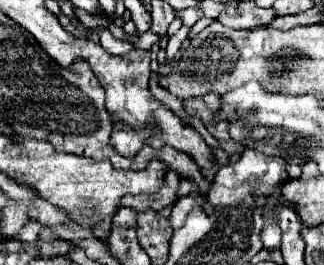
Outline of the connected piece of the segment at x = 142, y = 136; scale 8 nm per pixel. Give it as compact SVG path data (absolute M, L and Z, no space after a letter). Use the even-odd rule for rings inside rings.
M115 124L113 134L111 134L111 146L123 154L123 156L133 156L141 150L141 146L149 138L149 128L143 132L133 132L133 130L123 130L121 124ZM117 128L117 130L115 130Z

